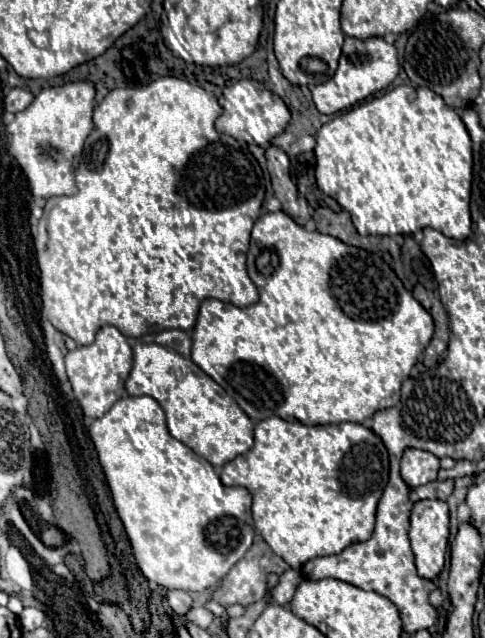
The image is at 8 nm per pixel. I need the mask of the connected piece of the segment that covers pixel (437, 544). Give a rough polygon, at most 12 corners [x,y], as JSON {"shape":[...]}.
{"shape":[[416,501],[410,543],[418,575],[436,579],[450,535],[444,501]]}

